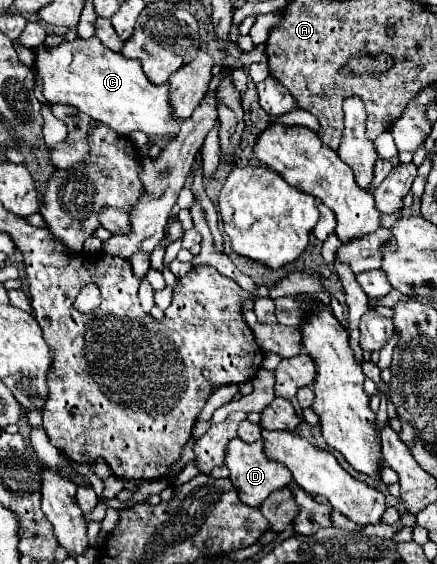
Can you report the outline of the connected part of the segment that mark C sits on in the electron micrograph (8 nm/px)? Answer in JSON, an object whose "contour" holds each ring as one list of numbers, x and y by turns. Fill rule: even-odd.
{"contour":[[77,37,75,41,63,41,55,47,47,47,43,43,33,49,33,67,31,69,33,69,33,79,43,85,43,97,49,103,71,105,71,107,79,109,81,113,87,113,89,117,109,125,119,135,127,135,131,131,143,131,153,137,175,137,175,133,181,127,179,123,173,121,171,111,169,111,169,85,167,83,153,85,145,77,139,61,127,59,121,53,107,49,97,37,89,37,89,39]]}

